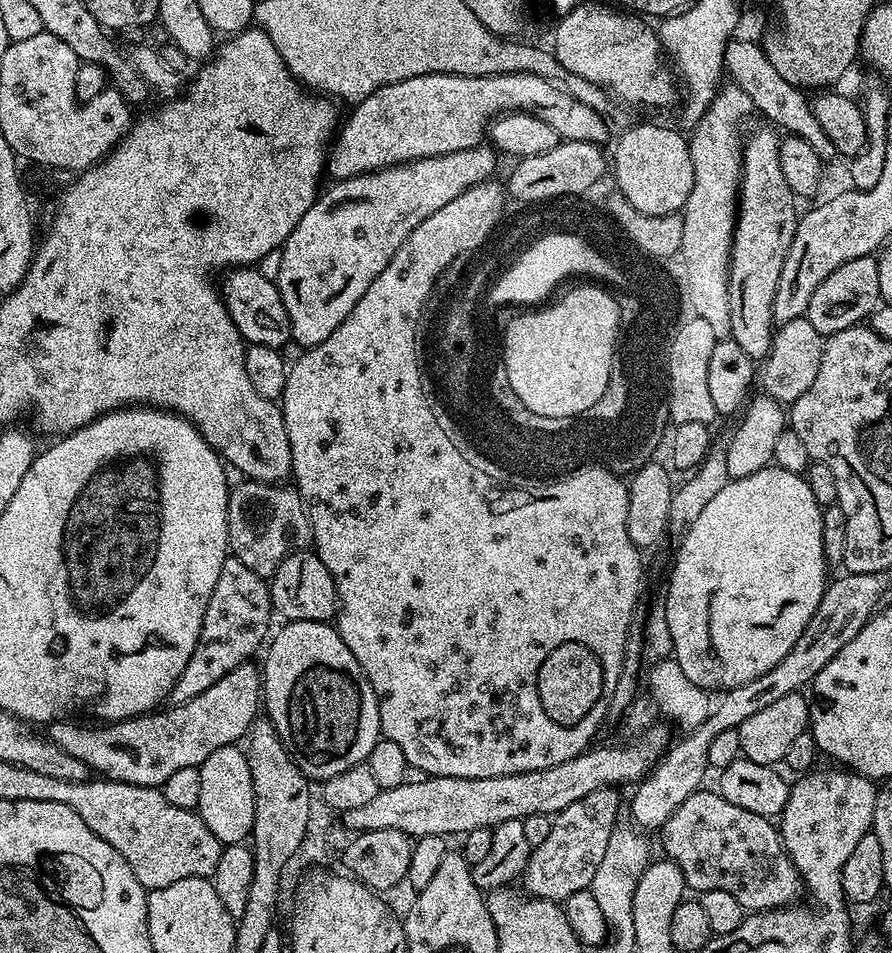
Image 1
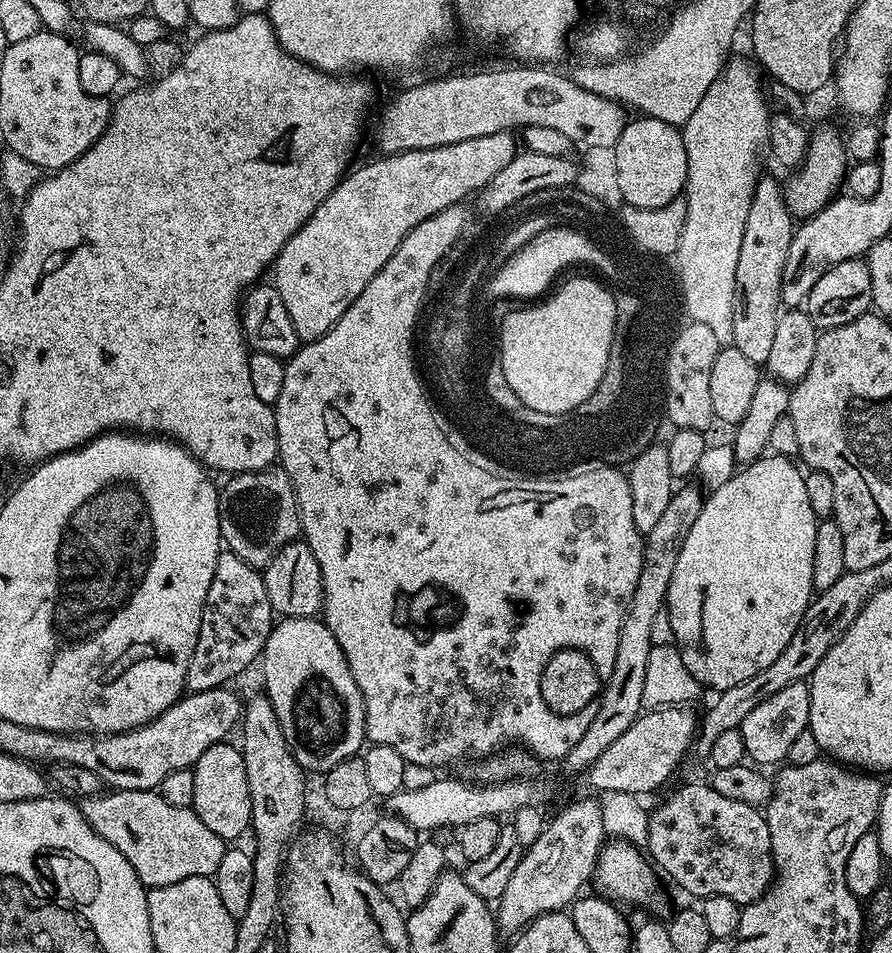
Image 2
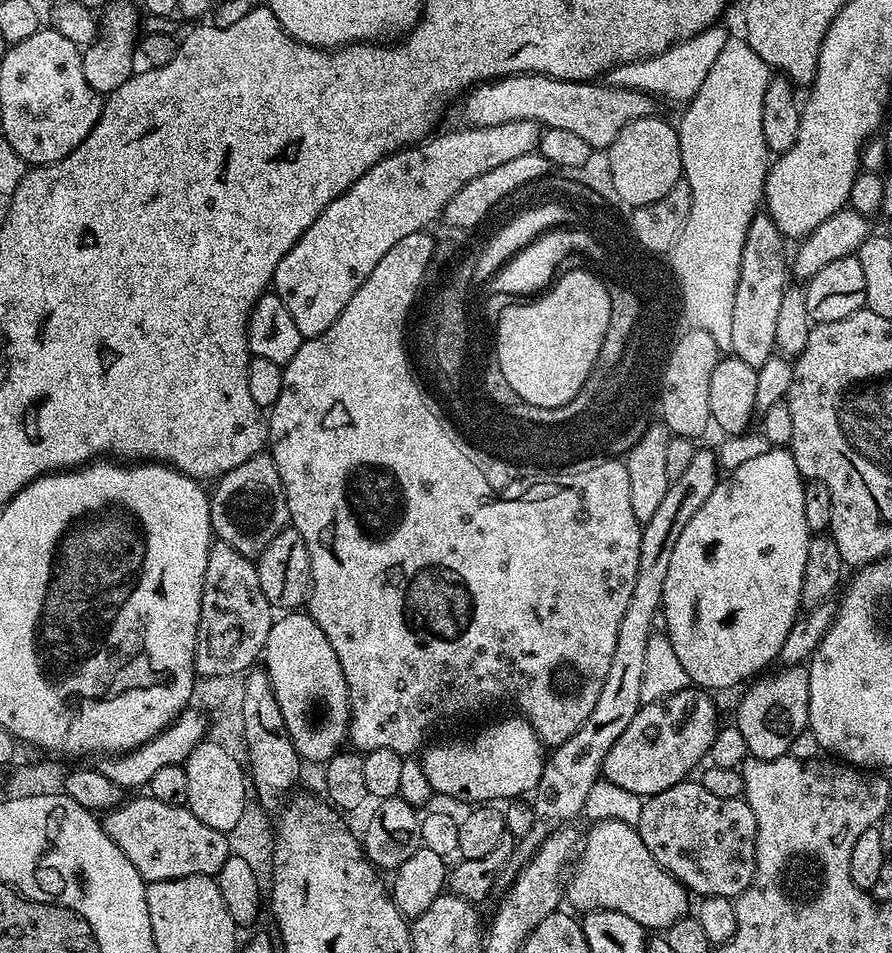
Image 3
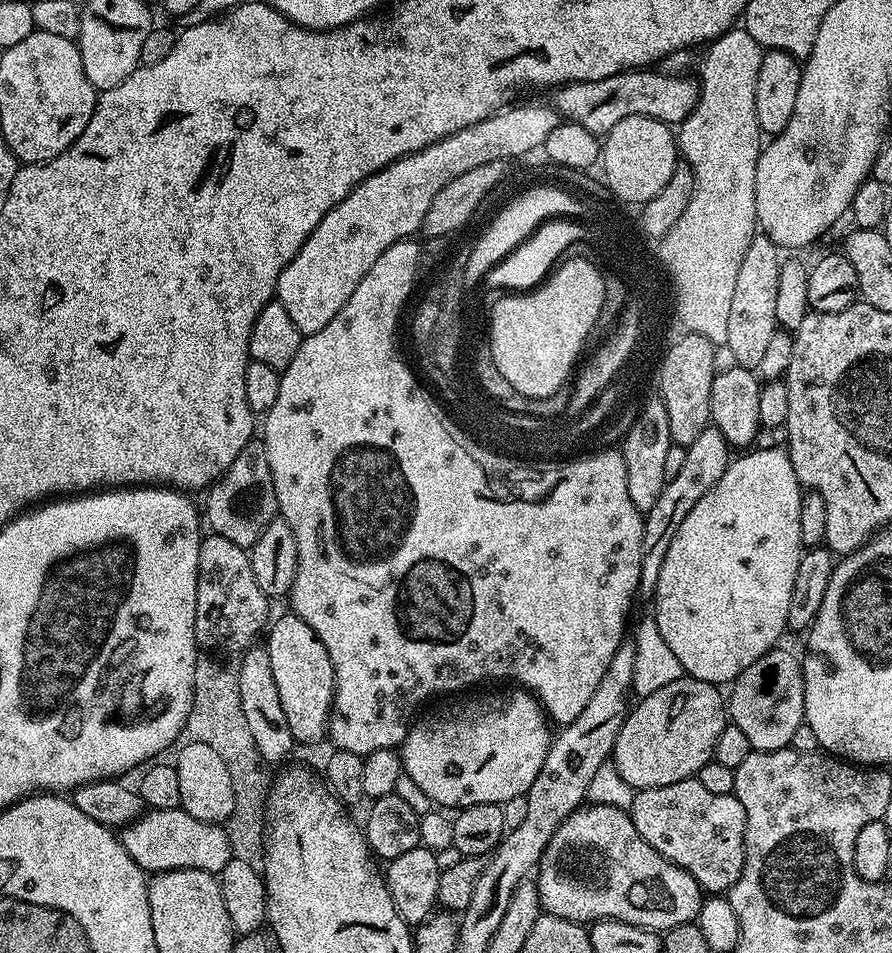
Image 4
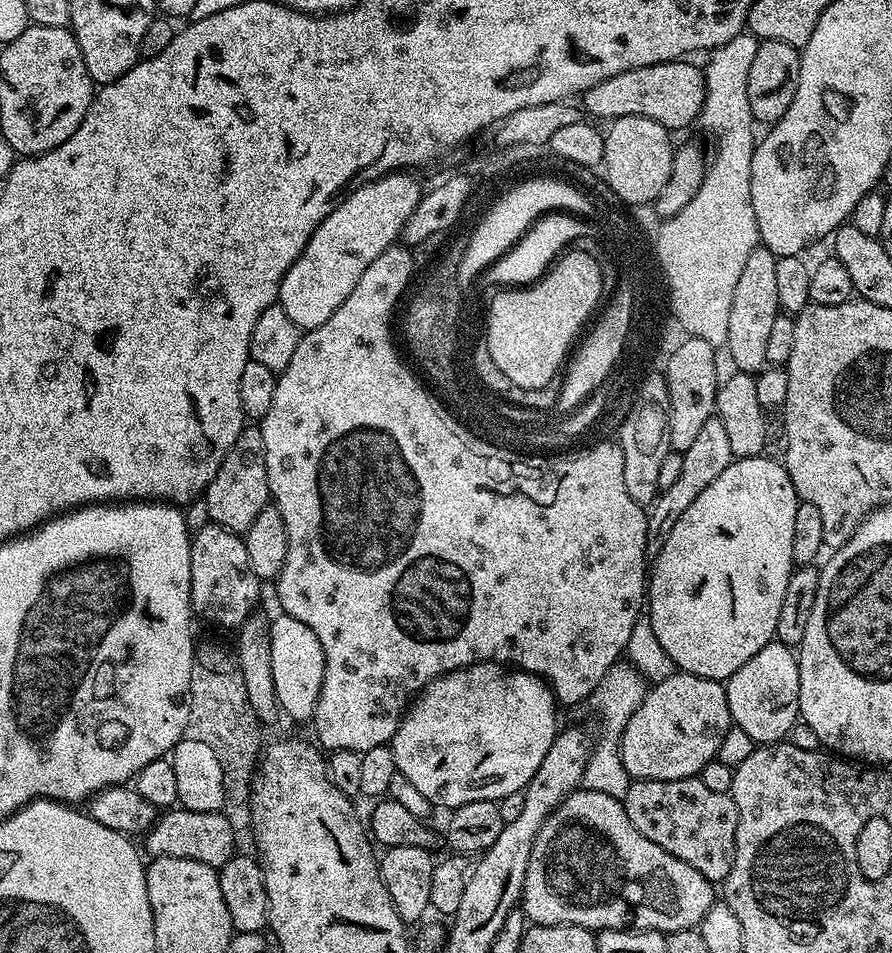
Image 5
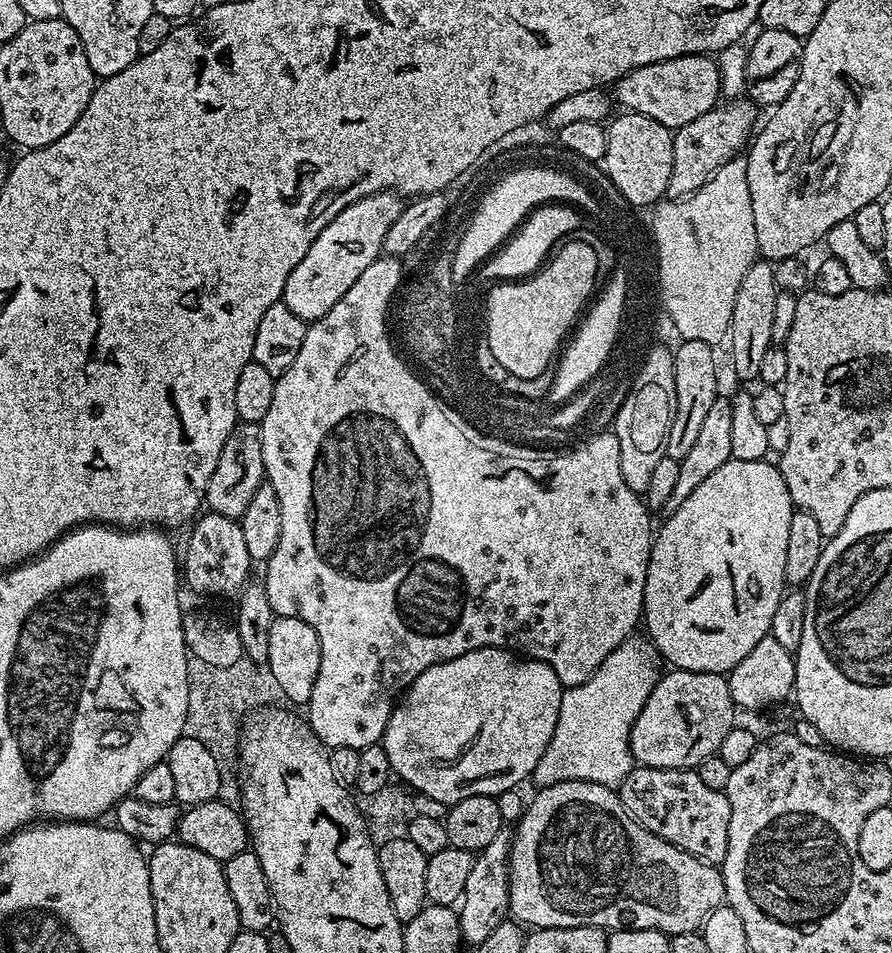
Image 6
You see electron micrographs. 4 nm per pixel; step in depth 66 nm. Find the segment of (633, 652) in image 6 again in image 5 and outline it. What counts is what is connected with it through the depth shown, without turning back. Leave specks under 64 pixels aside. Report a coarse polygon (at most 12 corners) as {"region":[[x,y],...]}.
{"region":[[617,662],[590,697],[600,740],[584,771],[591,791],[623,801],[620,735],[649,685]]}

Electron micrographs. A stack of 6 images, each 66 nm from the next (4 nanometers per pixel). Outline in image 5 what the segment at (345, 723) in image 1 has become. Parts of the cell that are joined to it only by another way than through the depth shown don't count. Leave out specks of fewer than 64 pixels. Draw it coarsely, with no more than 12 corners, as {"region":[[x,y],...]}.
{"region":[[283,614],[270,624],[280,711],[311,721],[326,674],[318,634]]}

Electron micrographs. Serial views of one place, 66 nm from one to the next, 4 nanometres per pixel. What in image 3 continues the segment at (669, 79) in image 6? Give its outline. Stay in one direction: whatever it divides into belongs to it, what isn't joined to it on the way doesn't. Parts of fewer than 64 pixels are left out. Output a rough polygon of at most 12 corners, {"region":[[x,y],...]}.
{"region":[[502,76],[463,93],[465,125],[533,120],[594,150],[655,116],[646,92]]}

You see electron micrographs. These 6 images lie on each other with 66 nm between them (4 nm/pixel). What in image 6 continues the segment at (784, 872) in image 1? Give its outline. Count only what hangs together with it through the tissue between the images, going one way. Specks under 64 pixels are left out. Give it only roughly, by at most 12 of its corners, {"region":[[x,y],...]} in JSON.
{"region":[[634,766],[622,806],[650,834],[723,865],[730,802],[699,771]]}

